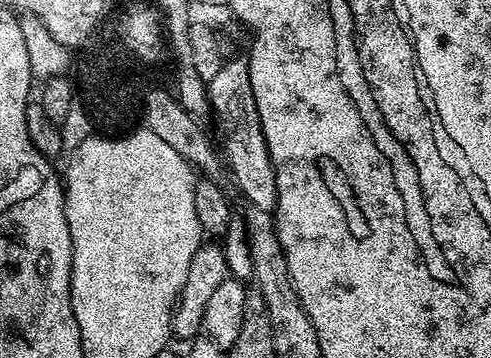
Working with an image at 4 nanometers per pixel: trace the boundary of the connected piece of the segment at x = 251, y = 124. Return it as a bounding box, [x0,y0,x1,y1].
[207,54,277,212]

